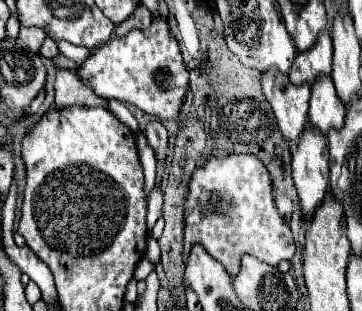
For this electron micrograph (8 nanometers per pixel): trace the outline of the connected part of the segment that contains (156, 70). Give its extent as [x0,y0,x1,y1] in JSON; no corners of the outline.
[76,16,188,120]

